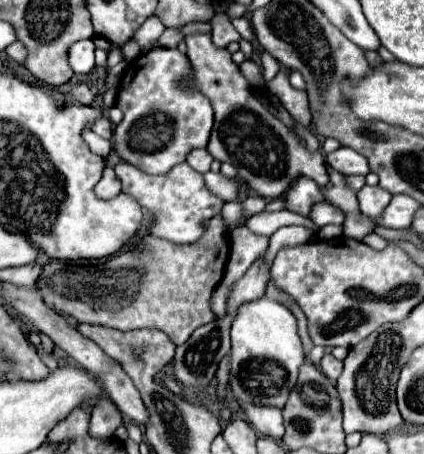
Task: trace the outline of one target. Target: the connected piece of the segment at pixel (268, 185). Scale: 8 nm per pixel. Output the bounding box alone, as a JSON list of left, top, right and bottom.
[185,32,329,198]

